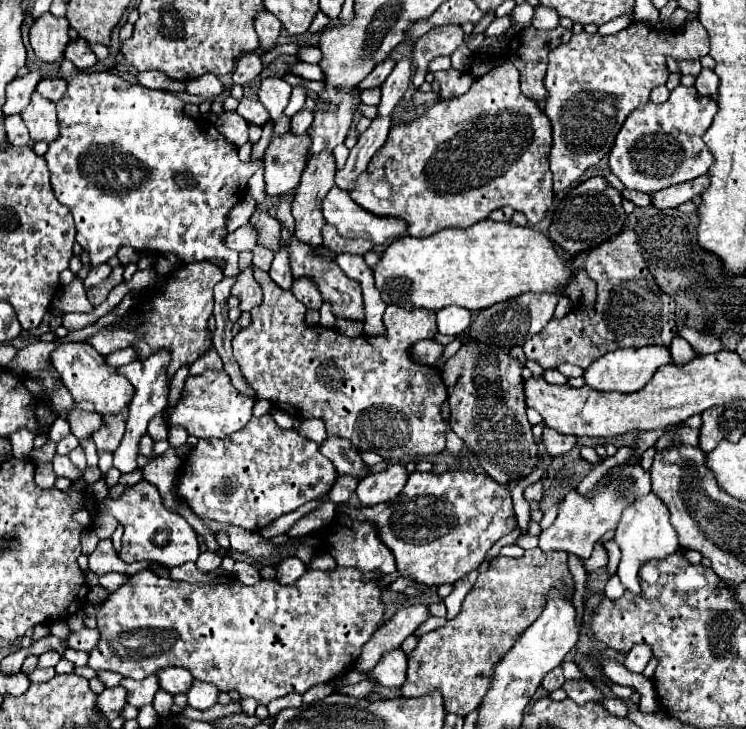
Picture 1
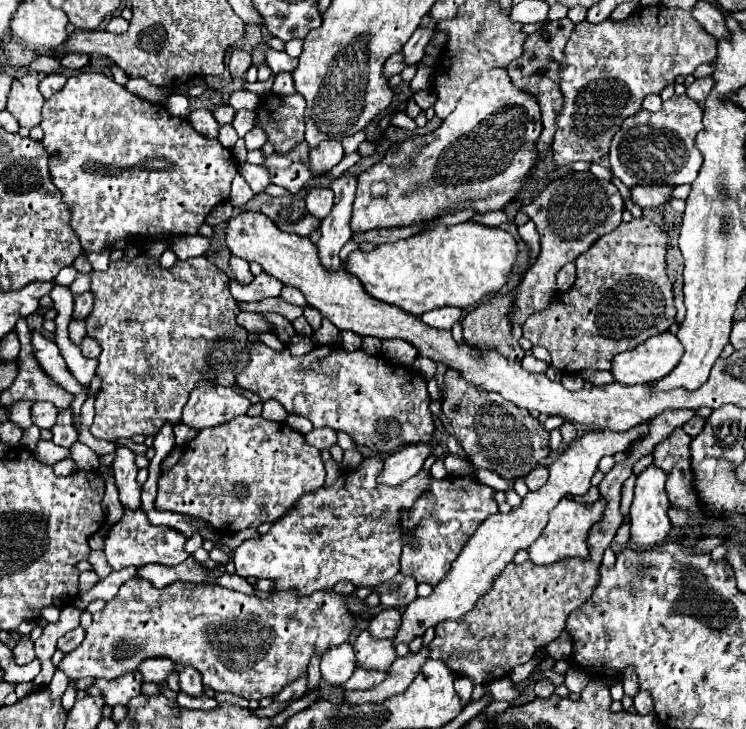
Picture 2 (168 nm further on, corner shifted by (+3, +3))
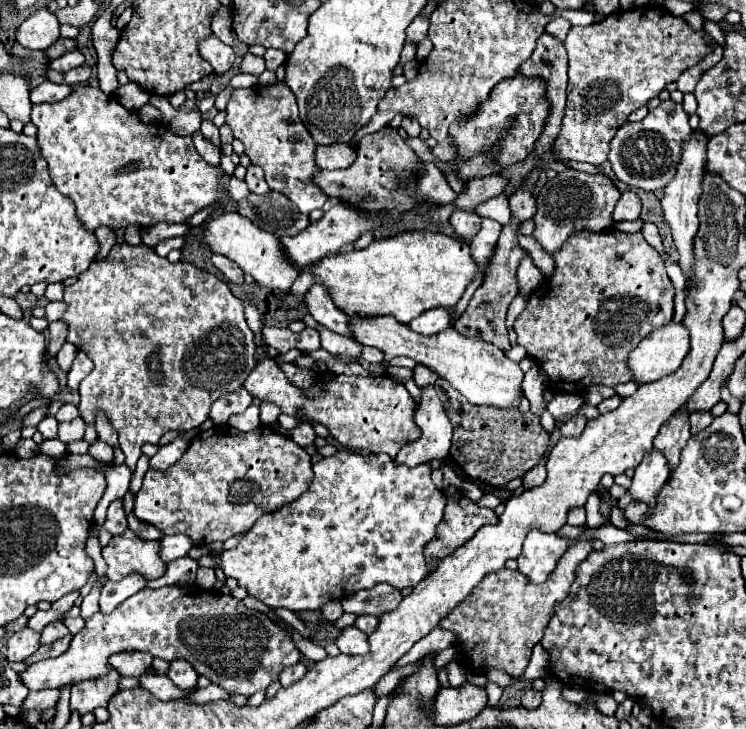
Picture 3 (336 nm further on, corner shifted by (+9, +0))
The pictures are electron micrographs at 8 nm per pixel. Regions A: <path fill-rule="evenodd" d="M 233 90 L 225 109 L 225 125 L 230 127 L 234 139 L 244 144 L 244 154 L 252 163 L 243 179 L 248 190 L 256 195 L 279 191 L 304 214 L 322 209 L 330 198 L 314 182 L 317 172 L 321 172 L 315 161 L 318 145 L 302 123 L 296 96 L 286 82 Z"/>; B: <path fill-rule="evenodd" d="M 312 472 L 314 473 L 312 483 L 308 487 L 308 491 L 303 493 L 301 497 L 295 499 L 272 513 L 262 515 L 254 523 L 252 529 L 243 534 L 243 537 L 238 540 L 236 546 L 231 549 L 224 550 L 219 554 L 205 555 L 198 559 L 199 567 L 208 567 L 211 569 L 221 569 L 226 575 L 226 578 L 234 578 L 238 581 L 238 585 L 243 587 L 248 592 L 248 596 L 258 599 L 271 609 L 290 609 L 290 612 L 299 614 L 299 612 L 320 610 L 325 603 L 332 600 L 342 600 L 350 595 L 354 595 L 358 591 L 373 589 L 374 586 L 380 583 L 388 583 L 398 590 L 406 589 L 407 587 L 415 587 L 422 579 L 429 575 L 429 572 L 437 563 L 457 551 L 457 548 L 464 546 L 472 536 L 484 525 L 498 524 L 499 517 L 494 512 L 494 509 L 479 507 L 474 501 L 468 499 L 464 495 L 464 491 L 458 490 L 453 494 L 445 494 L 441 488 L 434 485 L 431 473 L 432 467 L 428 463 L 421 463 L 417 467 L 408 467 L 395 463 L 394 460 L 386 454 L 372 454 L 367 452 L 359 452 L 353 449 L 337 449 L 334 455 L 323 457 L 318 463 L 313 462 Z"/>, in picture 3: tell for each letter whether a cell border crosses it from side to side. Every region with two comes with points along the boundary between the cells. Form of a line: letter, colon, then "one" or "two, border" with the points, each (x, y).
A: two, border (251, 165), (256, 165), (263, 171), (263, 179), (271, 190)
B: two, border (446, 495), (442, 519), (435, 528), (435, 536), (423, 551), (431, 569)

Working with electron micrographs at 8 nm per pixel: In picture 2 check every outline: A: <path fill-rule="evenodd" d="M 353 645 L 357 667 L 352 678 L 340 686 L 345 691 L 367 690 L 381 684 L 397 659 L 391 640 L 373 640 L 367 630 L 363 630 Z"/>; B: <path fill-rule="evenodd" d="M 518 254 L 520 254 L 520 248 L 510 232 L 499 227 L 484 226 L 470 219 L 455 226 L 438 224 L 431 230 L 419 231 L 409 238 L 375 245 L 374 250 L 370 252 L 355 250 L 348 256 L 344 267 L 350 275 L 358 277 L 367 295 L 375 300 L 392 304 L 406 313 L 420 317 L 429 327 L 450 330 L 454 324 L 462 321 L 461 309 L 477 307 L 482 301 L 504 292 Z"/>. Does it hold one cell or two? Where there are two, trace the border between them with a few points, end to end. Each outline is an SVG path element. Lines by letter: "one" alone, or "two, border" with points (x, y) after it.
A: two, border (361, 667), (374, 669), (387, 673)
B: two, border (460, 309), (454, 305), (445, 305), (426, 311), (418, 316)

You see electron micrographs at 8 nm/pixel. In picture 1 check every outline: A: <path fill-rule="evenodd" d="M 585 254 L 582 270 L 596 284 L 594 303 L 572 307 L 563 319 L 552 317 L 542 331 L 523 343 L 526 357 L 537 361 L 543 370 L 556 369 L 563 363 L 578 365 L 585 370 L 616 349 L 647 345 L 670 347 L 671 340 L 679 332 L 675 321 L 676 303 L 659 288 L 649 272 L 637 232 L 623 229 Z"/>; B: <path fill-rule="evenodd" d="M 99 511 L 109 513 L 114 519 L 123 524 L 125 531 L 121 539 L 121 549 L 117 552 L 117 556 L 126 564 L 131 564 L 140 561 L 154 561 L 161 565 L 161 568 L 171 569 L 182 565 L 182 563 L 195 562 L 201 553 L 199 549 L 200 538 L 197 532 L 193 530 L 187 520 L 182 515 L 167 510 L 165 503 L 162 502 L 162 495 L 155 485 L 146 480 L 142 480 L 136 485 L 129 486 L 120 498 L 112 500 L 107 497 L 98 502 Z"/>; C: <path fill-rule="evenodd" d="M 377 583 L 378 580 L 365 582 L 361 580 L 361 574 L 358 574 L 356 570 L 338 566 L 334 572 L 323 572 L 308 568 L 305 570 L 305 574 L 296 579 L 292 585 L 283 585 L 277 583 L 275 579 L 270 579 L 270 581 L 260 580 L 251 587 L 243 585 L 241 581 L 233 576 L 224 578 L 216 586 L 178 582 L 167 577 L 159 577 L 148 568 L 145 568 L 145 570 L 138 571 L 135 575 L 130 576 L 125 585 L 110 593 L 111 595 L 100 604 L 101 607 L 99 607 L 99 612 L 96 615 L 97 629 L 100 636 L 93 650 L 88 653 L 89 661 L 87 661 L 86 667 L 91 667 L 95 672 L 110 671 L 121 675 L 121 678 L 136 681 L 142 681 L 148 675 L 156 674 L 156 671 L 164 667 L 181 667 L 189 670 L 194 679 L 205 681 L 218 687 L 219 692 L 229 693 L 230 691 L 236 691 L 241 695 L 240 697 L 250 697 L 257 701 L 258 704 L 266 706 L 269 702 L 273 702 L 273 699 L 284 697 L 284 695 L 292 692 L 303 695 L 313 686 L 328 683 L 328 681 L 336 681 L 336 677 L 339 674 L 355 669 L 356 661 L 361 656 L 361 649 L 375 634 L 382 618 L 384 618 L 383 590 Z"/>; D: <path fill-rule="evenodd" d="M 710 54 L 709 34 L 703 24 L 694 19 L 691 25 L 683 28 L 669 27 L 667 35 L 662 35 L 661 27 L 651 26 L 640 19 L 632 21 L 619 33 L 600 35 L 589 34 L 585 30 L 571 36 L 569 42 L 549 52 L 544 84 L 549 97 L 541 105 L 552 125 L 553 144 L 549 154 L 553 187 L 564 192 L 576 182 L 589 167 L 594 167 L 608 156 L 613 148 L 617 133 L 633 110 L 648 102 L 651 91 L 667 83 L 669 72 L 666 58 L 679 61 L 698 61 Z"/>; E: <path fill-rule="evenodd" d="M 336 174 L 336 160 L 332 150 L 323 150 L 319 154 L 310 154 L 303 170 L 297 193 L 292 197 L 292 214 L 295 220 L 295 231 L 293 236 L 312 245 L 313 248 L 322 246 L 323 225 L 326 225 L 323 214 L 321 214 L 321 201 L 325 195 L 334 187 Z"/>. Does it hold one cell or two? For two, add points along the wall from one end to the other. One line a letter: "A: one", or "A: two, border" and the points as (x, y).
A: one
B: one
C: one
D: one
E: one

